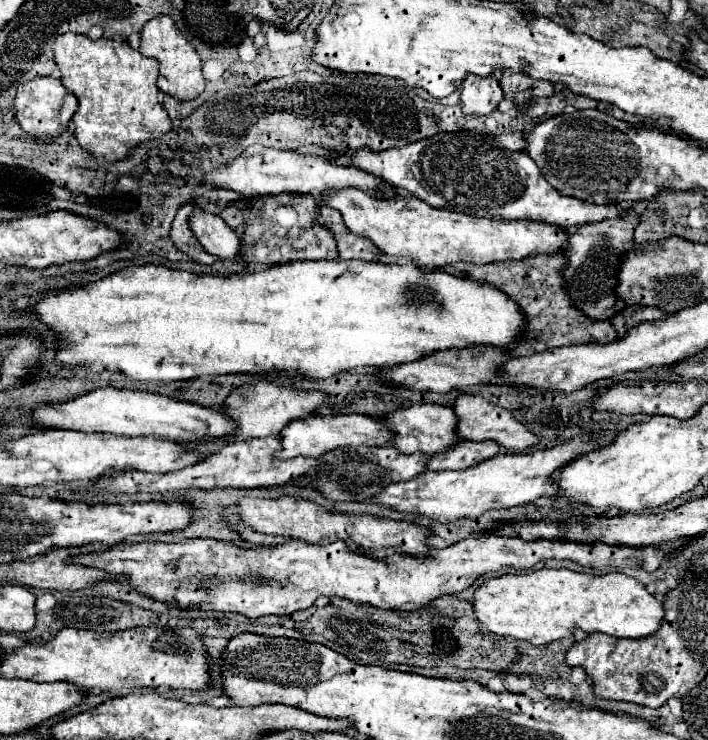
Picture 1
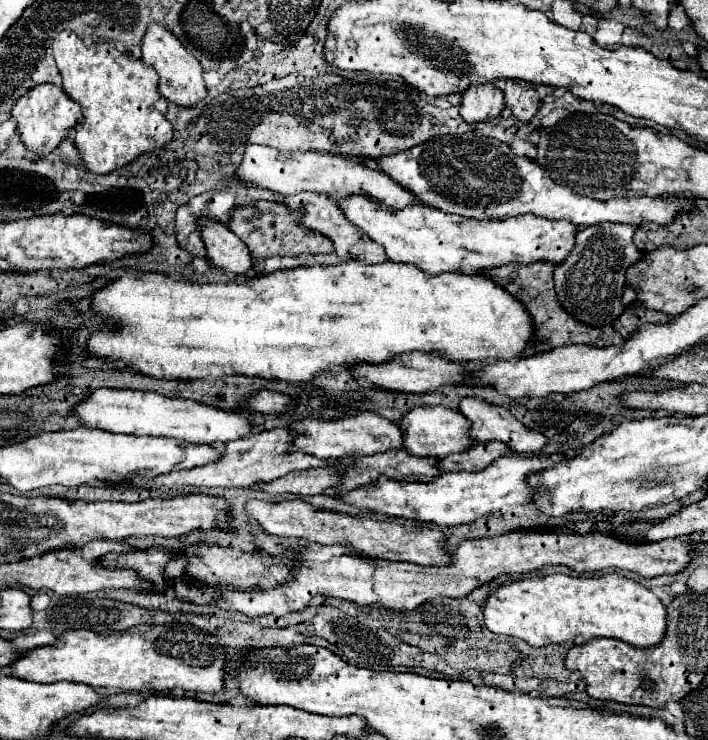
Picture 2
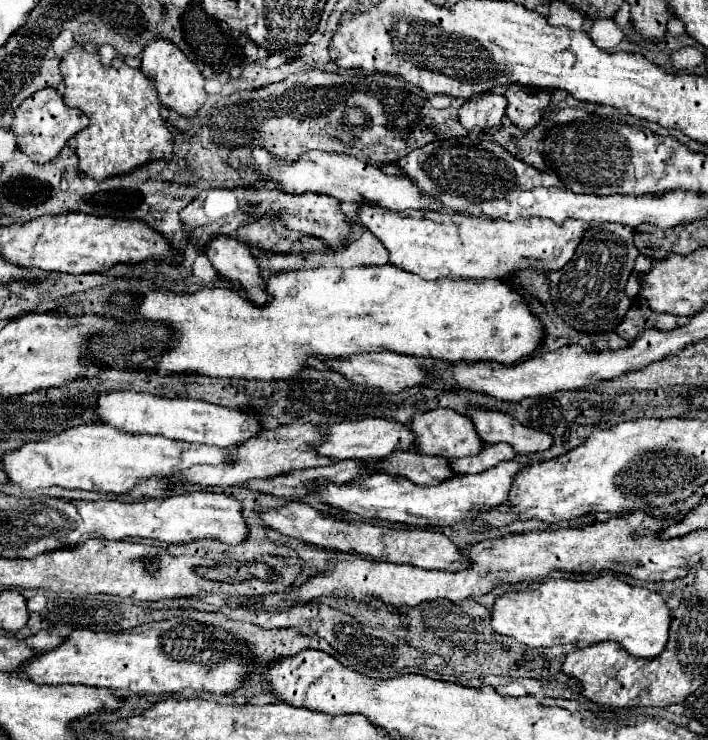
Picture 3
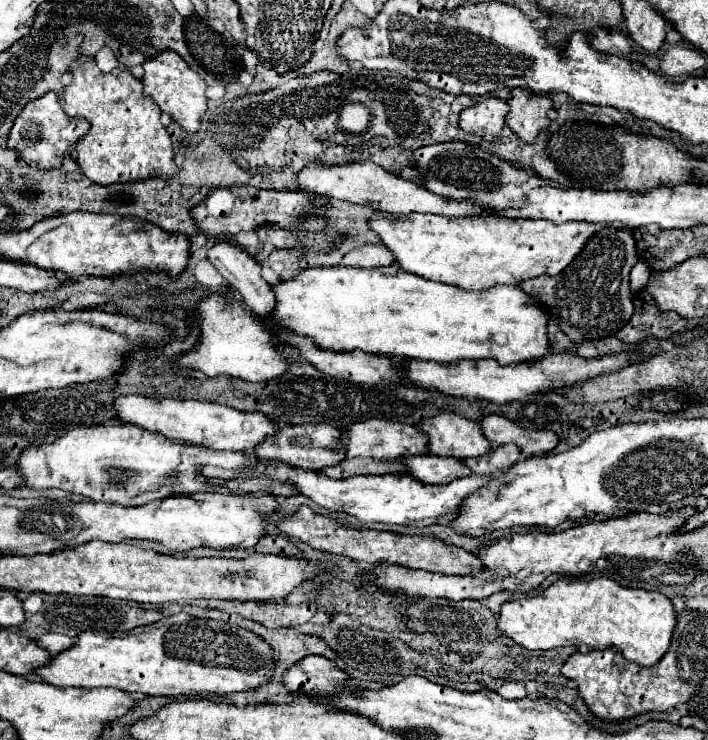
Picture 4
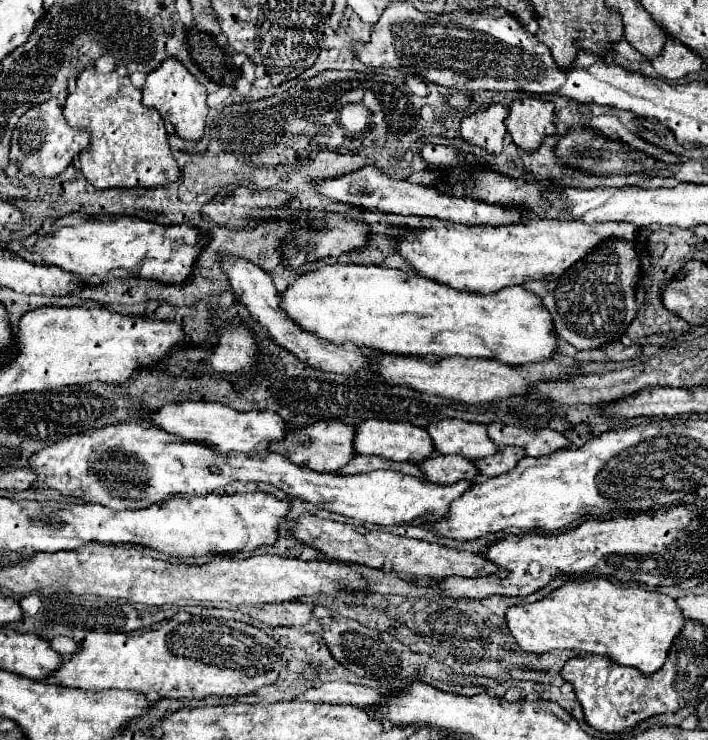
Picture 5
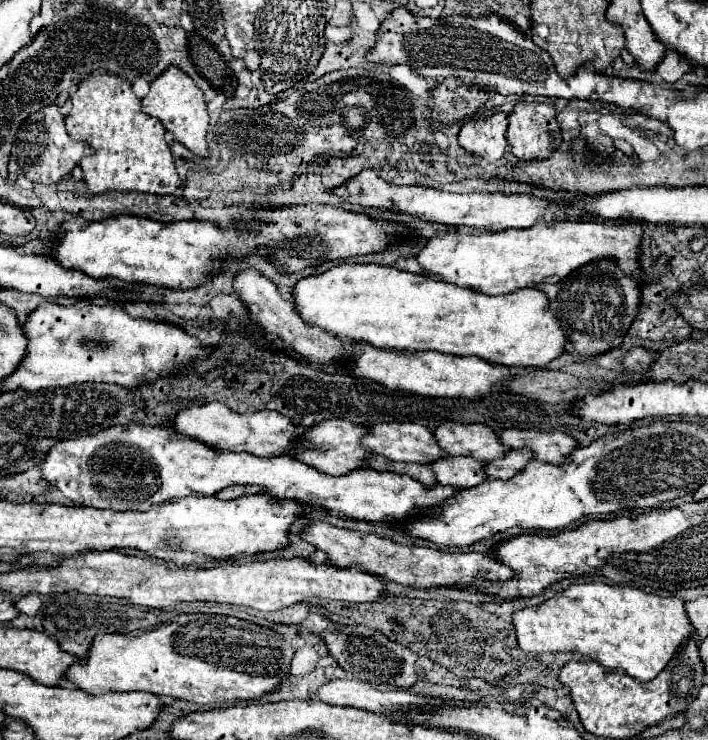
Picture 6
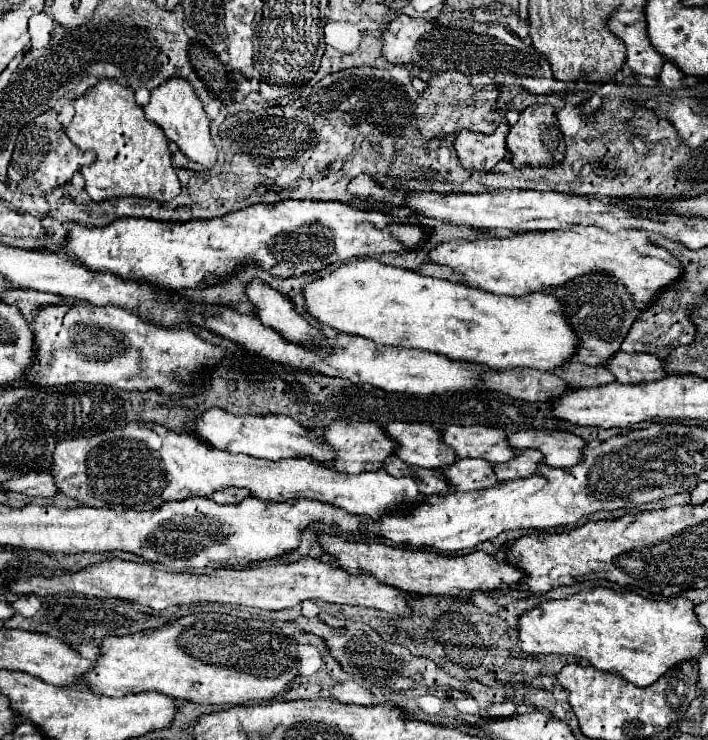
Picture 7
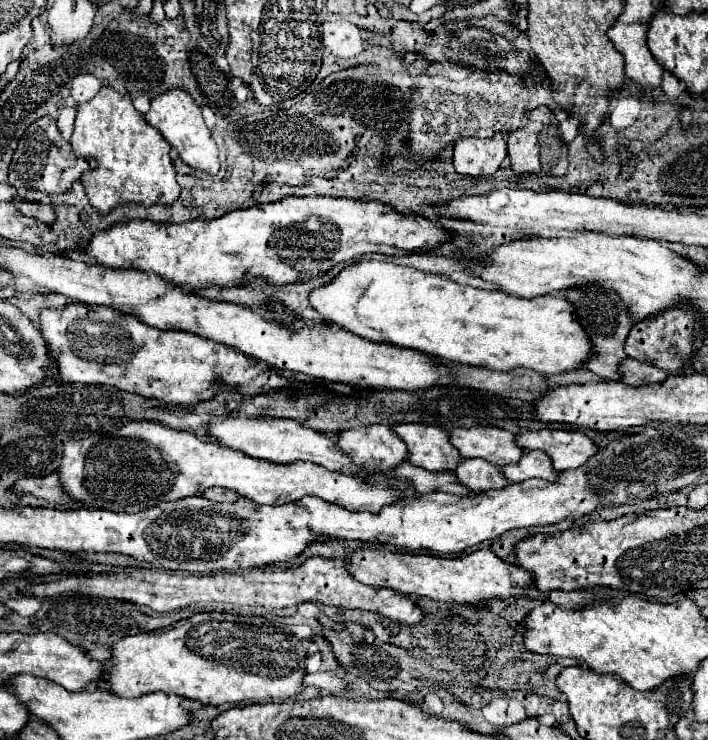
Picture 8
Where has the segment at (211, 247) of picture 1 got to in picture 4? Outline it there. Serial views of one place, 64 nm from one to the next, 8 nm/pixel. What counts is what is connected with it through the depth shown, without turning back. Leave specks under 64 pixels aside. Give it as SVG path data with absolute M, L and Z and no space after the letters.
M220 242L208 250L208 260L218 268L228 284L242 294L242 300L252 314L256 314L260 320L268 320L272 316L276 296L272 286L262 278L260 264L252 256L238 246Z

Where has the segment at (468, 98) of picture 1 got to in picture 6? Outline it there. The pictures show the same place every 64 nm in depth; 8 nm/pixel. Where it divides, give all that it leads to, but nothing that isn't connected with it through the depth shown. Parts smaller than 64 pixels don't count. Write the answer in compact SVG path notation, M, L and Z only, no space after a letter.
M498 112L482 120L466 122L458 134L458 144L470 154L486 158L488 162L496 162L506 152L506 128L508 120L506 114Z

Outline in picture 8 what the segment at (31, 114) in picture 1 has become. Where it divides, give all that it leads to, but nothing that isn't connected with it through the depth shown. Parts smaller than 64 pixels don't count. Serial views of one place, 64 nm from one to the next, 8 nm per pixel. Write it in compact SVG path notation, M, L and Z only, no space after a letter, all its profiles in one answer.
M48 116L36 120L26 134L22 136L14 158L12 158L12 168L8 172L8 184L14 186L16 190L38 190L42 194L64 194L72 188L74 180L78 180L84 172L94 170L96 160L84 158L78 160L70 148L70 144L62 138L62 134L56 128L56 122Z

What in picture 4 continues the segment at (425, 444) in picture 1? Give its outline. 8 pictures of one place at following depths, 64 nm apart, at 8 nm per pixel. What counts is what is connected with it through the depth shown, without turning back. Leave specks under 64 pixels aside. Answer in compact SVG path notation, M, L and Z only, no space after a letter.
M442 412L440 416L424 420L422 430L428 434L428 448L436 456L454 456L466 460L484 456L492 450L478 422L464 420L452 412Z

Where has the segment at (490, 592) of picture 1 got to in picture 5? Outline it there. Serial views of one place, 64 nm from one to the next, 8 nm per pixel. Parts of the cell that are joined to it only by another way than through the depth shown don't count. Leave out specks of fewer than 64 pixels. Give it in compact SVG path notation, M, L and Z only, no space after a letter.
M604 578L566 582L534 604L520 604L506 612L508 628L524 652L544 654L550 650L582 650L608 656L614 664L632 666L650 676L662 668L674 638L686 620L676 600L642 588L616 586Z

